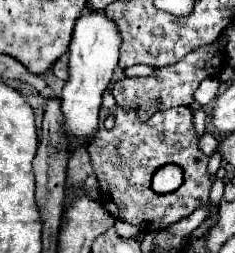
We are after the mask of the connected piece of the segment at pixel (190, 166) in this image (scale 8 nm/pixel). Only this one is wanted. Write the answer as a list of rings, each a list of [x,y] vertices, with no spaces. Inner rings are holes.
[[[115,106],[111,112],[111,116],[115,116],[113,130],[103,128],[107,116],[109,112],[101,108],[99,130],[87,152],[99,180],[101,204],[113,218],[125,220],[141,232],[153,232],[187,218],[193,210],[209,202],[209,190],[215,176],[207,174],[209,156],[197,148],[191,108],[169,108],[165,112],[157,112],[147,122],[141,122],[137,114],[123,112],[123,108]],[[165,164],[177,164],[183,168],[183,184],[169,194],[155,194],[151,190],[151,176]]]

